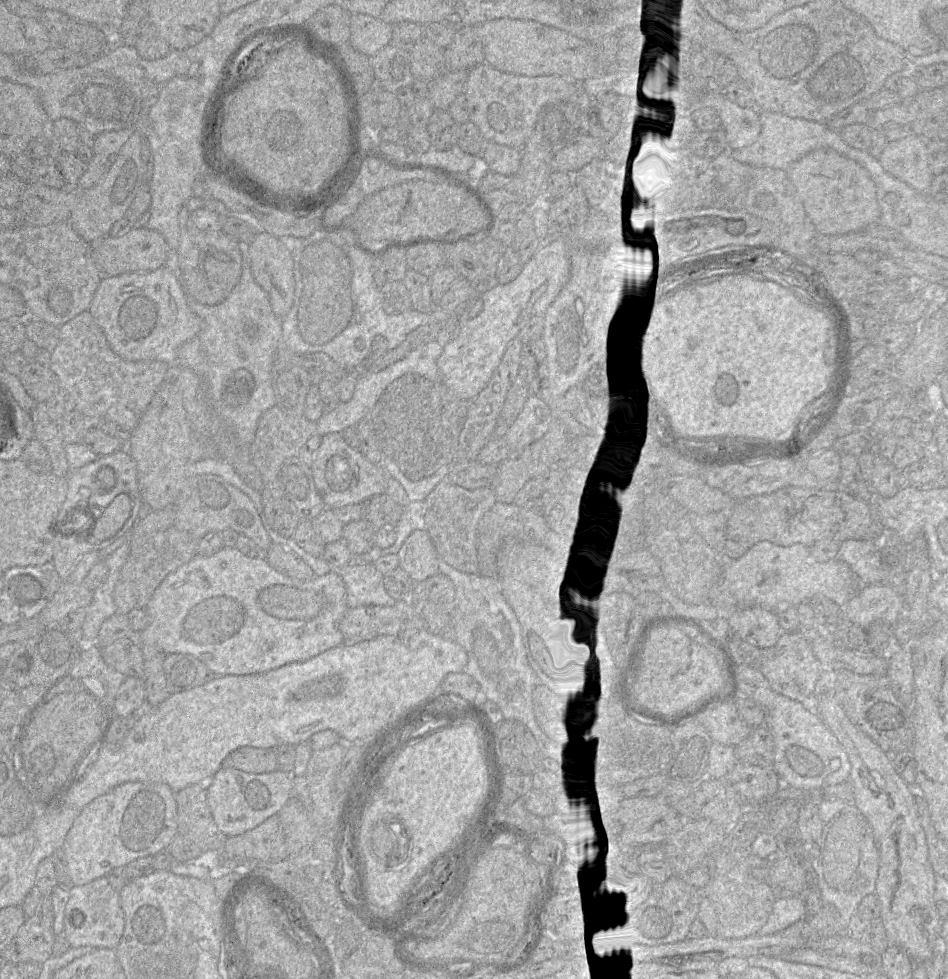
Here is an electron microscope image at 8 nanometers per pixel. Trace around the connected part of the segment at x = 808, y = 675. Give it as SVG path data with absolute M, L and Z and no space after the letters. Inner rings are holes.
M783 632L774 646L761 650L759 671L767 679L774 692L808 704L817 713L817 698L814 697L814 688L820 677L820 663L800 632Z

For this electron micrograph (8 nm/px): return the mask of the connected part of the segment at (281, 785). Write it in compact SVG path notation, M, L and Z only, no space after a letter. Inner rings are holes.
M221 767L206 782L206 798L213 819L227 837L242 834L277 814L292 796L291 772L277 769L271 772L247 773L236 768Z

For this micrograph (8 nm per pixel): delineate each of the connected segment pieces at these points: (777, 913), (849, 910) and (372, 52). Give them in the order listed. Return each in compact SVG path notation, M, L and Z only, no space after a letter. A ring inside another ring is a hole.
M801 896L777 898L766 923L757 934L761 936L774 934L801 919L806 919L805 904Z
M847 803L823 825L818 845L819 856L813 860L813 868L818 876L822 903L832 904L838 909L845 934L861 900L875 893L880 863L876 839L865 816L853 803Z
M351 14L349 43L372 58L391 43L393 25L367 14Z

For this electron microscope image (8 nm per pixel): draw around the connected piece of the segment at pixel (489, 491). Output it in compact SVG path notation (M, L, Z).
M443 479L425 499L425 525L440 561L454 569L479 574L477 528L482 517L498 502L492 488L468 490Z

